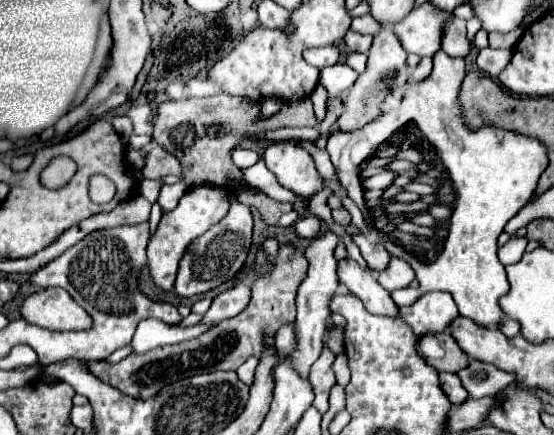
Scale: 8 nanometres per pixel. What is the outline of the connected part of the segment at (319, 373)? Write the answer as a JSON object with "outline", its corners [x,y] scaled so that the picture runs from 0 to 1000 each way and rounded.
{"outline":[[[583,789],[583,807],[576,816],[576,825],[565,834],[561,844],[561,862],[558,862],[558,880],[569,899],[569,917],[565,917],[565,936],[576,940],[579,954],[590,949],[594,940],[594,894],[605,885],[605,862],[601,862],[601,825],[605,821],[597,811],[597,802],[590,798],[590,789]]]}

